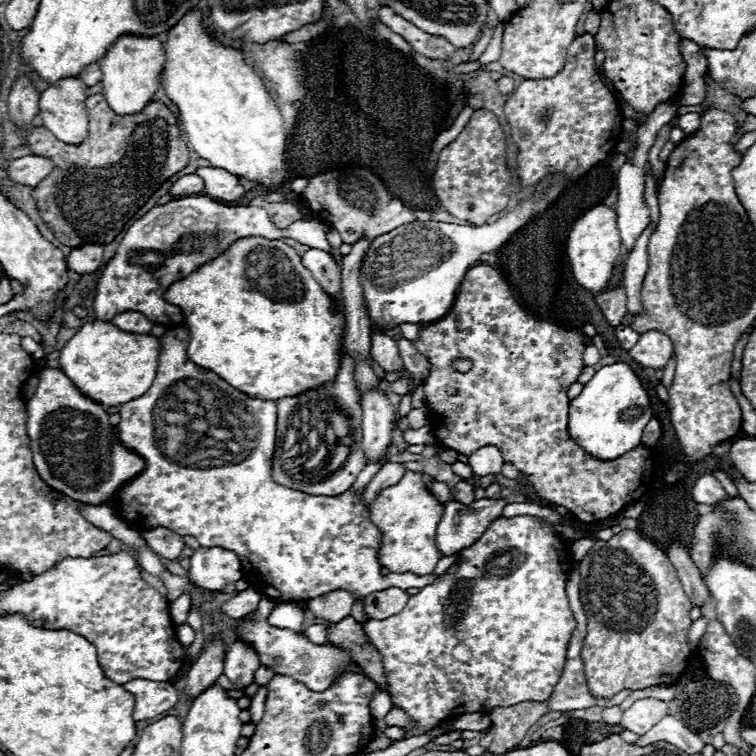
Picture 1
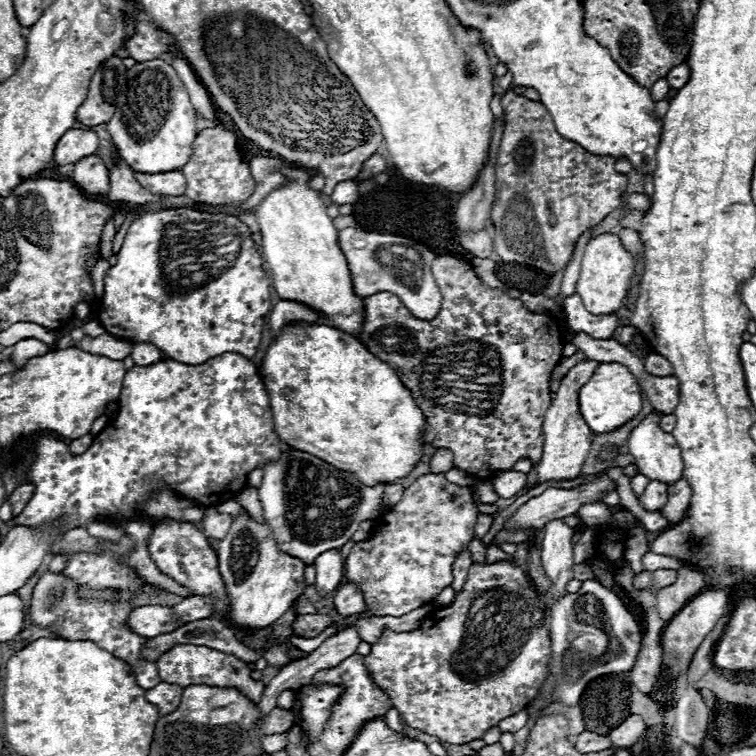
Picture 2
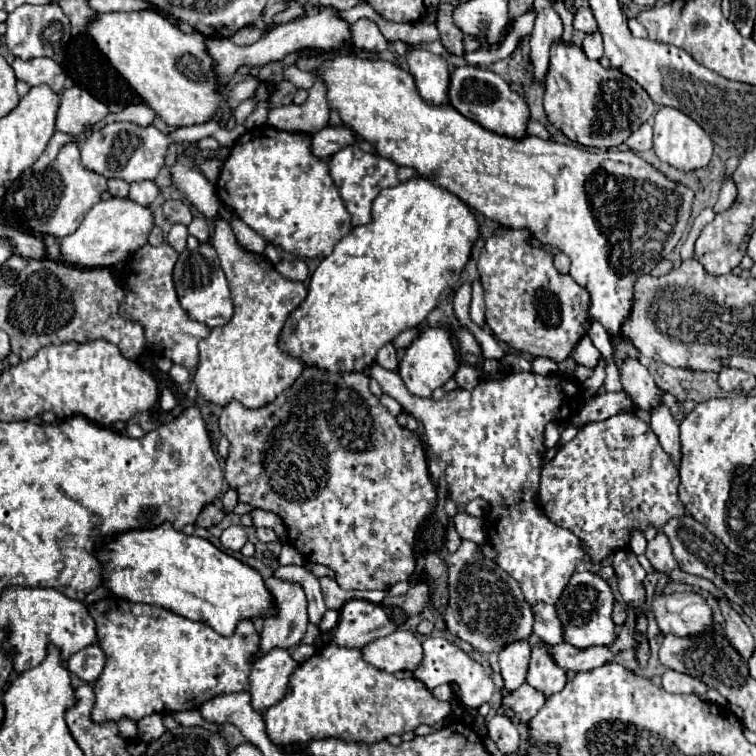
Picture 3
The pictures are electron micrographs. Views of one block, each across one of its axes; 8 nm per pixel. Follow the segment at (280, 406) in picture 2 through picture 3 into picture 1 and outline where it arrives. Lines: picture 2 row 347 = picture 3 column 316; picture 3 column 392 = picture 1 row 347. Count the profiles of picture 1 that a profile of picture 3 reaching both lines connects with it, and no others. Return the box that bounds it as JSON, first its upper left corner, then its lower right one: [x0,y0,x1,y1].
[164,238,344,400]

